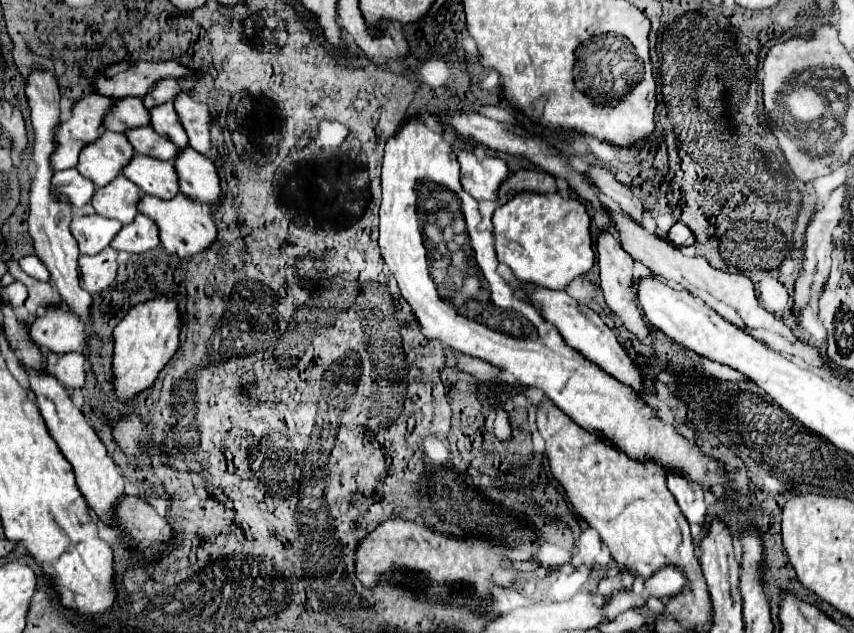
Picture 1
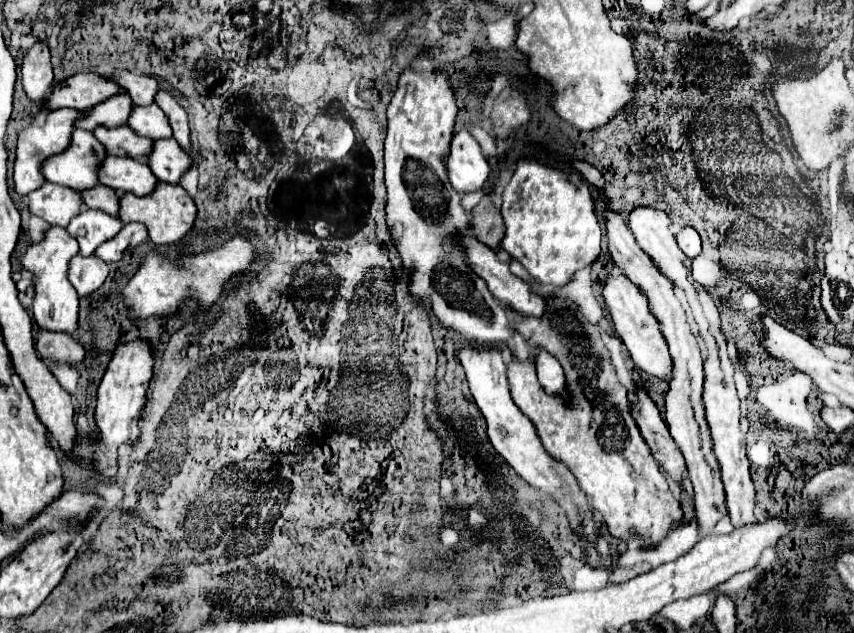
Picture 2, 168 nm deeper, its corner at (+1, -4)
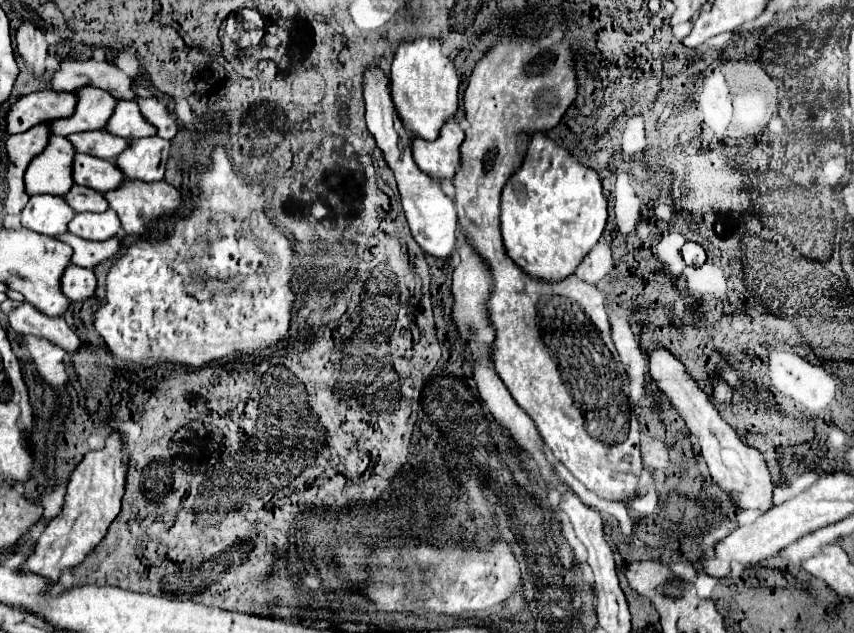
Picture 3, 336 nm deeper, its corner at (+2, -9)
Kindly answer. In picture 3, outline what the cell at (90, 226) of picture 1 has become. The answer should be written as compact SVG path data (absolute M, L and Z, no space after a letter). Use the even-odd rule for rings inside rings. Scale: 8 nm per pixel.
M114 210L102 214L82 212L70 220L68 232L84 240L108 240L120 232L120 220Z

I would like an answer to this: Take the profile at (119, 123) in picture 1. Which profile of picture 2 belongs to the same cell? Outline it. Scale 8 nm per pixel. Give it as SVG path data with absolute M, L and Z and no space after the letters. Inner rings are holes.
M119 93L119 95L113 95L111 99L105 99L103 103L97 103L91 111L87 111L87 115L75 121L75 127L87 129L87 131L93 131L95 127L101 127L101 125L119 127L127 123L131 109L133 109L131 97L127 93Z

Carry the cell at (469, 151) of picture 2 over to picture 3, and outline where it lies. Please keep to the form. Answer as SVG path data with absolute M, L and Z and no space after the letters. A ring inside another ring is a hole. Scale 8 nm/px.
M456 120L446 122L440 138L426 142L420 138L412 140L414 162L422 172L434 176L436 180L452 180L460 166L460 144L464 142L464 132Z

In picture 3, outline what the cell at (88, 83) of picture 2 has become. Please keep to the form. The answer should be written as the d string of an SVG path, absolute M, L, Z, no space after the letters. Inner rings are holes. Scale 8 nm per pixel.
M42 90L42 92L28 94L20 98L16 104L12 104L6 116L6 122L8 122L6 130L8 134L18 134L42 122L68 118L74 114L76 102L78 102L76 92Z

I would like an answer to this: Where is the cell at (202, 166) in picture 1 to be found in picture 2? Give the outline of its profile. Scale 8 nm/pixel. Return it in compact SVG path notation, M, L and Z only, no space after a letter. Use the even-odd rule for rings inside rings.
M175 139L153 141L151 155L147 157L151 173L165 183L179 183L191 165L191 157L179 147Z

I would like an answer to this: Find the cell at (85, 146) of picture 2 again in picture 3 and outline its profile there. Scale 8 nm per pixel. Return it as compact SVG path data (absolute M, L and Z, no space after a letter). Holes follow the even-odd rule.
M52 136L50 144L38 154L24 176L26 192L32 194L56 194L64 196L72 186L72 164L76 150L64 136Z

